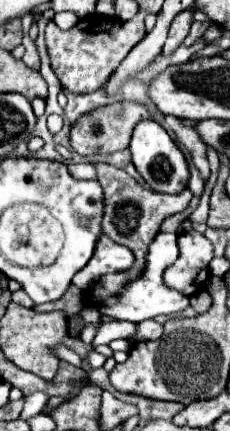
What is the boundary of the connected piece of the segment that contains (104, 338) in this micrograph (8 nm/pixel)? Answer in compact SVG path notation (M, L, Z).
M102 323L96 331L96 337L92 341L92 347L110 343L114 339L132 339L136 335L136 325L134 323Z

